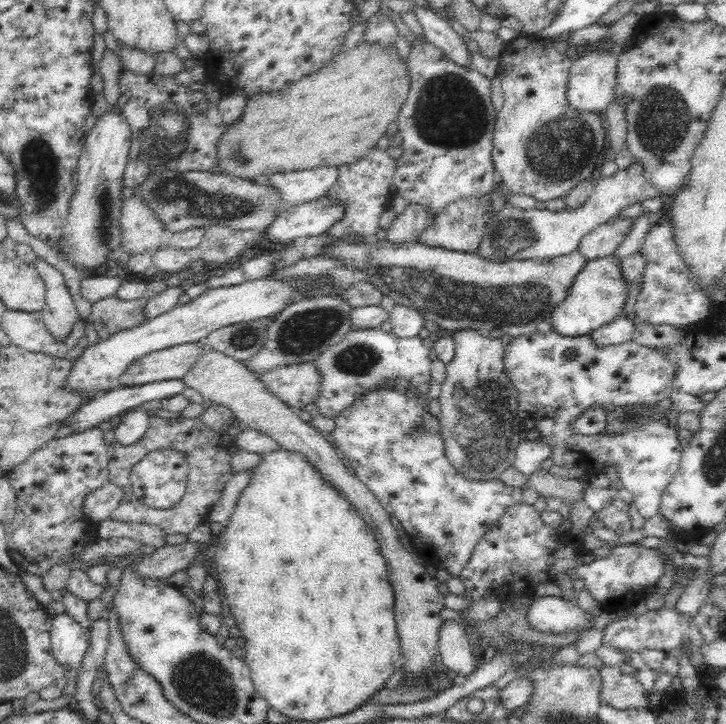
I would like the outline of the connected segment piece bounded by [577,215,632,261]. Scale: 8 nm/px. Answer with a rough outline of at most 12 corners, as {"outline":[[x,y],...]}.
{"outline":[[615,215],[582,237],[586,261],[614,254],[632,228]]}

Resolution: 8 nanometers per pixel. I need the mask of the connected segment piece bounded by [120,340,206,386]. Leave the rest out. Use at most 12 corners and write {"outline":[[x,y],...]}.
{"outline":[[204,340],[138,358],[120,386],[181,379],[204,354]]}

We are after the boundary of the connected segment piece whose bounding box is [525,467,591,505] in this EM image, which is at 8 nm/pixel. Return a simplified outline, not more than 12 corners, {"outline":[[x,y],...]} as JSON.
{"outline":[[540,467],[525,486],[563,503],[582,500],[591,481],[566,479]]}

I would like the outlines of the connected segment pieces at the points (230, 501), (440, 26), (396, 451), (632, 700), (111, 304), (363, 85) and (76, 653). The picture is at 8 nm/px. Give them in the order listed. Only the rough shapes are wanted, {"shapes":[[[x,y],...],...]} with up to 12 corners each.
{"shapes":[[[251,470],[234,473],[208,512],[207,523],[225,525]],[[417,5],[425,40],[454,64],[471,68],[464,40],[436,11]],[[408,379],[335,418],[348,467],[458,577],[522,489],[470,480]],[[616,666],[599,670],[612,708],[648,708],[649,694]],[[167,280],[147,283],[144,296],[116,295],[91,304],[90,320],[100,339],[137,327],[146,301],[167,289]],[[394,44],[248,97],[216,171],[352,164],[397,122]],[[64,612],[52,618],[51,653],[77,678],[90,644]]]}

